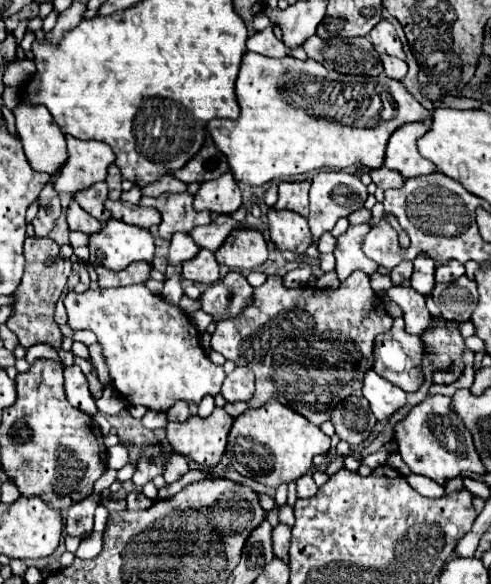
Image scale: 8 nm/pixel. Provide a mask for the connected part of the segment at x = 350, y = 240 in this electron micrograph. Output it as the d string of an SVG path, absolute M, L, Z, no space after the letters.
M355 225L349 227L339 239L337 239L337 249L335 249L335 259L337 259L337 275L341 281L345 281L353 271L363 271L367 275L373 275L377 271L377 265L367 259L367 255L361 249L361 243L365 235L369 233L369 225Z

